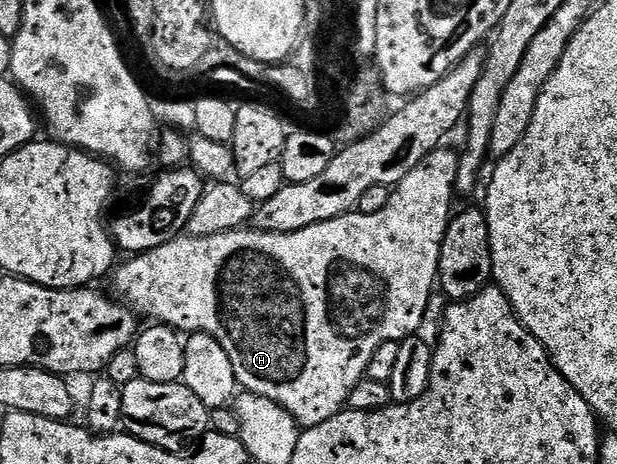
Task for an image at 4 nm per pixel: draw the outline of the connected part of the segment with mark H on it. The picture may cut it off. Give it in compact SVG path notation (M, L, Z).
M441 146L424 159L402 182L395 185L392 197L385 202L384 208L377 212L360 212L353 210L338 218L330 218L330 222L318 222L318 226L306 226L306 230L293 232L261 232L259 230L237 230L226 234L214 234L206 238L194 238L181 234L176 239L166 242L149 252L133 255L124 265L115 269L111 277L112 284L116 287L114 296L121 304L127 304L137 317L149 316L149 321L157 324L166 324L175 328L181 334L205 332L214 337L218 346L230 354L230 366L234 366L236 383L245 392L253 392L262 398L270 398L278 402L296 419L297 424L304 428L313 428L339 412L345 411L348 396L358 386L360 380L368 375L370 358L384 342L394 342L408 339L417 335L424 324L424 315L428 312L428 303L432 300L432 288L437 287L440 271L438 258L442 254L442 238L446 234L450 217L453 215L452 196L456 192L456 179L458 178L459 155L451 152L448 146Z

